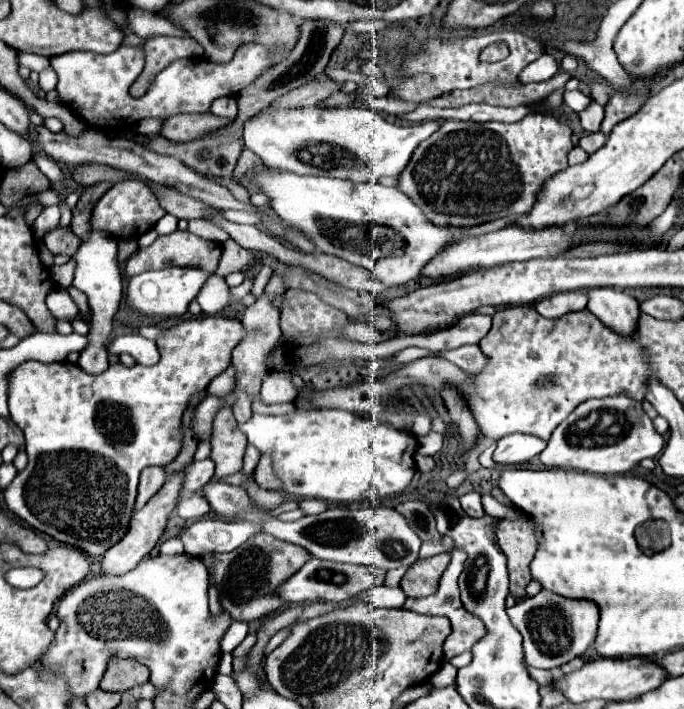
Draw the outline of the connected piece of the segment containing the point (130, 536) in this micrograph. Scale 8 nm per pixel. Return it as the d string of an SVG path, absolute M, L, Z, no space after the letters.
M185 470L169 476L167 482L163 484L163 488L157 492L157 496L153 496L141 510L135 512L127 536L119 544L115 544L111 550L105 552L105 556L101 560L101 576L121 576L121 574L133 570L155 548L155 544L159 542L159 538L161 538L161 534L163 534L165 526L167 526L169 514L175 510L175 506L177 506L177 502L181 498L183 476L185 476Z

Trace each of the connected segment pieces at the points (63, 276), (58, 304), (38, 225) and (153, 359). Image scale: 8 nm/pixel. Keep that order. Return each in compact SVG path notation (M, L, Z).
M73 260L67 262L67 264L63 264L63 266L53 266L53 268L51 268L51 276L53 276L55 284L59 284L59 286L63 286L63 288L71 286L71 282L73 282L73 272L75 272L75 262L73 262Z
M55 290L51 294L51 300L53 300L53 304L51 304L53 316L61 316L61 320L65 320L65 322L73 322L75 316L79 314L77 304L63 290Z
M49 206L49 208L43 208L43 212L37 216L37 220L35 220L35 224L33 224L35 236L37 236L37 238L43 238L47 232L51 232L53 228L57 228L59 218L61 218L59 206Z
M129 334L129 336L119 336L107 346L109 354L131 354L137 364L157 364L159 362L159 350L155 346L155 340L147 340L139 334Z

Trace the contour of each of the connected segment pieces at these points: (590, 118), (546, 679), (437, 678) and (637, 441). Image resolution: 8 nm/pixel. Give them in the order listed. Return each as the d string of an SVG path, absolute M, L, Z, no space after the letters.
M591 100L591 104L577 114L579 120L581 120L581 126L583 130L587 132L599 132L599 126L601 126L601 120L603 120L603 106L599 106L597 102Z
M526 662L525 667L527 668L531 678L533 678L533 680L535 680L535 682L537 682L541 687L547 686L557 679L550 670L533 668Z
M446 662L433 676L431 676L430 682L434 688L445 688L455 683L457 672L457 668L449 664L449 662Z
M627 396L593 398L579 404L551 434L539 460L549 466L565 466L591 474L623 474L633 470L643 458L655 458L665 440L653 428L651 418L637 400Z

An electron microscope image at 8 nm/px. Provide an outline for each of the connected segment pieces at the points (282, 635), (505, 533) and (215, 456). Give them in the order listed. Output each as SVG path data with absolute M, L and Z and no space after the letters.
M293 624L291 626L287 626L287 628L283 628L283 630L279 630L271 640L269 640L269 644L267 644L267 648L265 648L265 654L269 654L269 652L273 652L287 636L289 636L289 632L291 632L291 628L293 628Z
M519 508L515 510L519 512L517 520L497 520L495 536L501 552L507 556L509 592L517 598L523 598L527 584L533 580L529 564L537 550L537 538L535 522Z
M231 408L219 410L213 421L213 438L211 438L211 460L215 460L215 476L225 478L241 472L243 454L248 445L247 438L237 430L237 422Z

